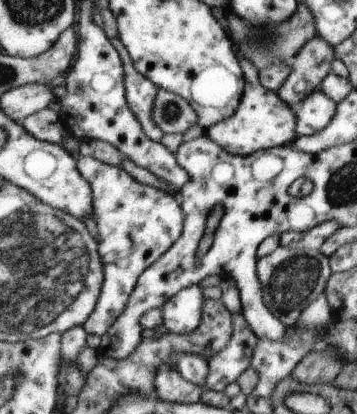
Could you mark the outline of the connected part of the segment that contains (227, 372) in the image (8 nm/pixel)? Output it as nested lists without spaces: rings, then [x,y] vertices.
[[[243,313],[232,316],[234,333],[230,344],[208,360],[210,372],[205,384],[209,390],[223,391],[231,383],[237,383],[251,361],[255,341],[252,329]]]

